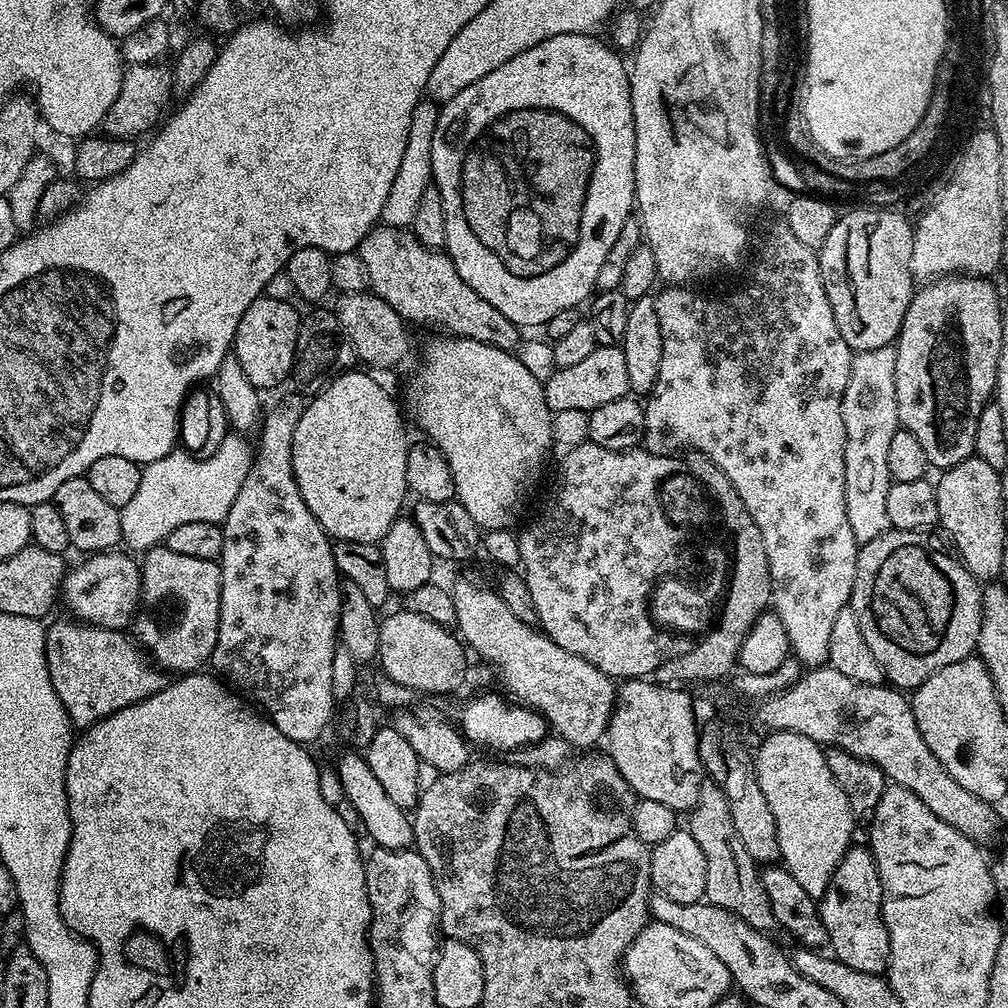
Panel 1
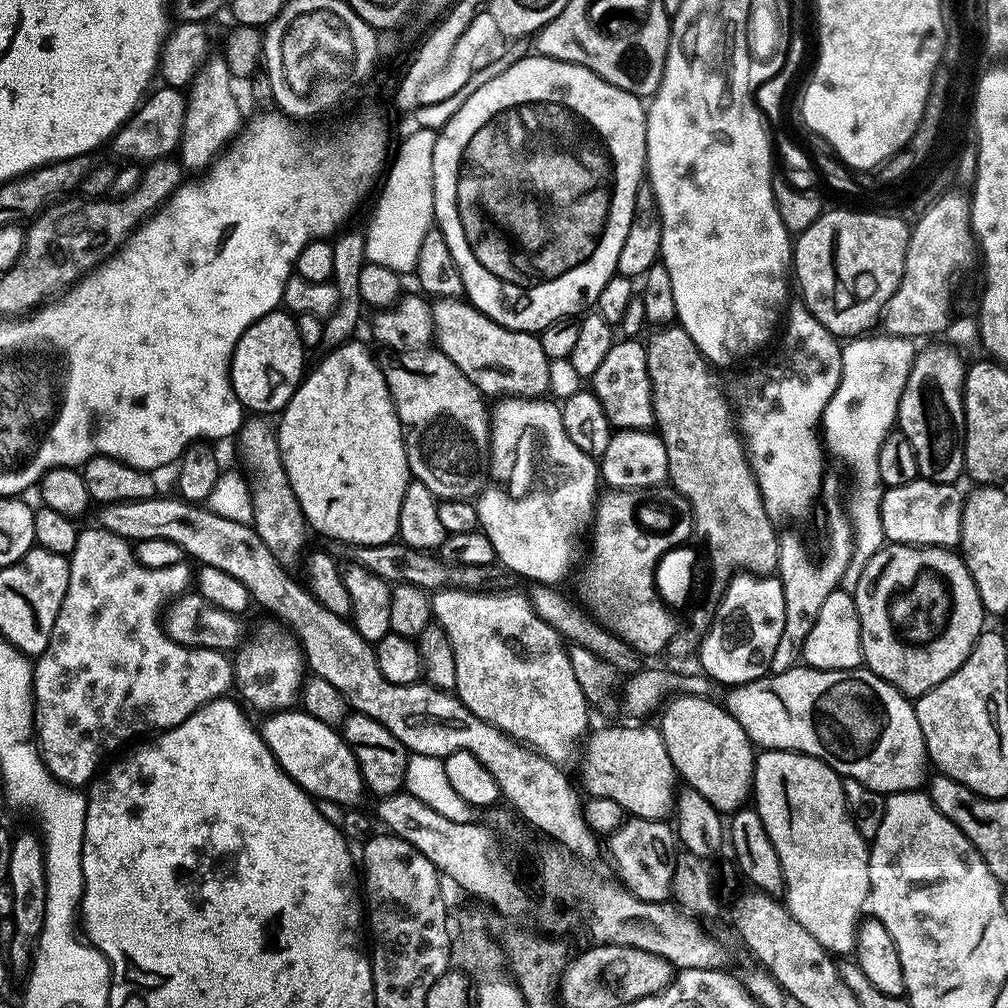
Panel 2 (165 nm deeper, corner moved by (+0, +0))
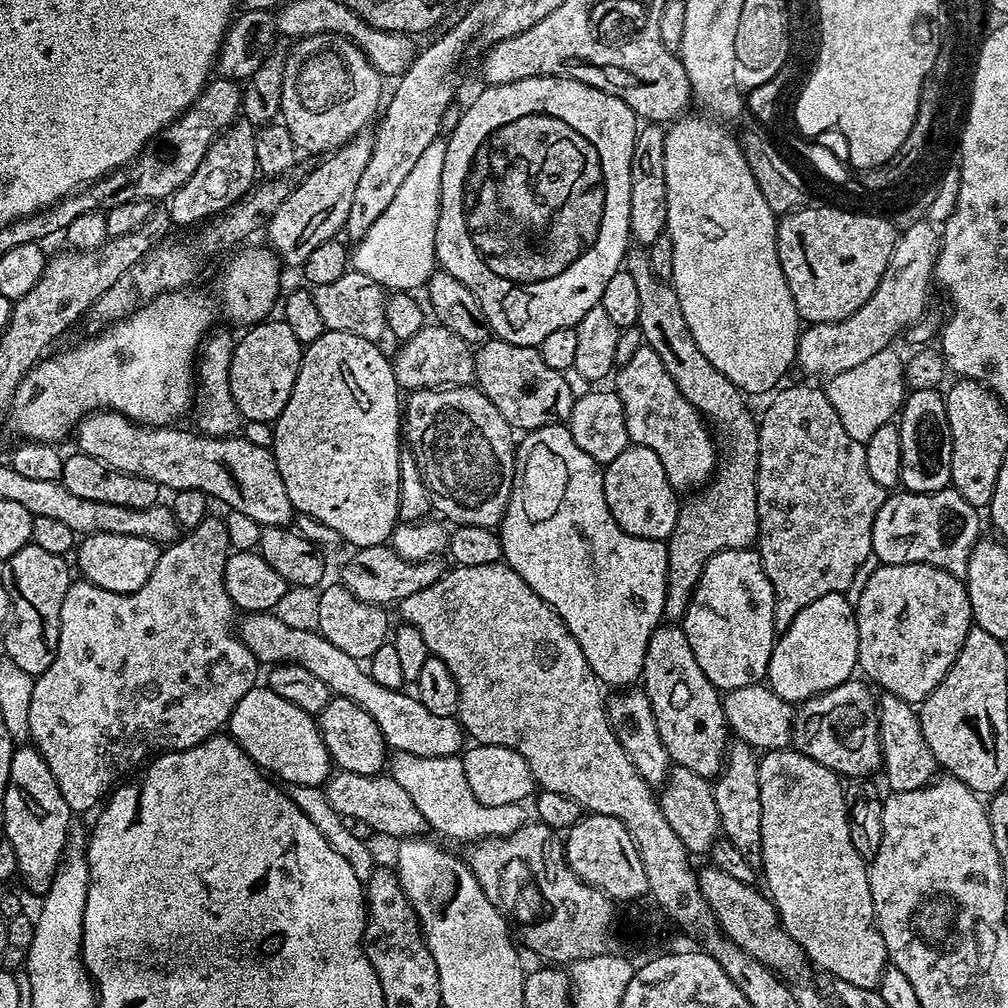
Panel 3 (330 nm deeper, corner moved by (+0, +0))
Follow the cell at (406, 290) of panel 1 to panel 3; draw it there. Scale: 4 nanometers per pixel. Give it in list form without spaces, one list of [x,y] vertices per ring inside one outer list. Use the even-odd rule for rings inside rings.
[[[489,338],[479,345],[474,352],[476,358],[475,383],[494,406],[498,406],[498,414],[506,418],[506,422],[514,430],[532,432],[547,424],[558,424],[567,421],[572,412],[573,396],[570,394],[570,386],[566,386],[566,378],[562,372],[553,370],[542,362],[542,354],[539,347],[518,346],[499,338]]]

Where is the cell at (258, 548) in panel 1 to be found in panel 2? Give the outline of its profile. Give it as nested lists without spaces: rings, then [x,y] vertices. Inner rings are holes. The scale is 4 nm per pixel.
[[[266,619],[253,630],[249,640],[247,637],[235,649],[232,678],[235,691],[240,691],[258,711],[275,714],[291,709],[295,705],[292,703],[301,699],[306,683],[306,661],[295,632],[279,619]]]

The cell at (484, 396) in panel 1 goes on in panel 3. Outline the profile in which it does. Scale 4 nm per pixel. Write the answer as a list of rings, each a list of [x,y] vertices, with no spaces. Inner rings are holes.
[[[563,423],[547,424],[541,428],[536,428],[532,432],[524,432],[522,439],[516,446],[516,469],[514,470],[514,482],[512,483],[512,493],[510,502],[506,506],[506,514],[502,518],[498,529],[500,537],[500,551],[503,563],[515,570],[534,590],[534,594],[541,596],[552,609],[560,615],[560,621],[570,630],[572,637],[582,646],[582,654],[586,662],[592,667],[592,673],[601,685],[612,687],[612,690],[624,690],[641,679],[644,671],[644,655],[646,646],[652,637],[652,631],[659,628],[662,623],[660,615],[664,612],[664,604],[668,600],[668,545],[663,540],[647,540],[631,536],[622,531],[618,522],[614,522],[614,514],[610,514],[610,506],[606,506],[604,497],[604,473],[601,465],[586,454],[574,442],[570,430]]]

